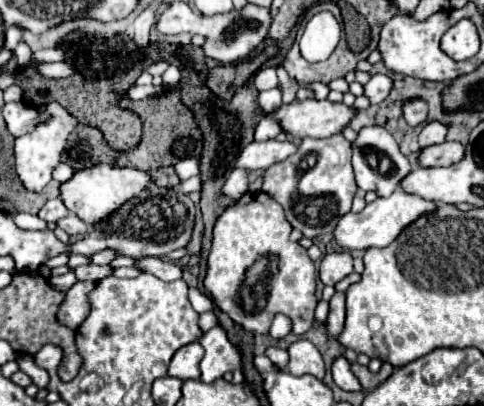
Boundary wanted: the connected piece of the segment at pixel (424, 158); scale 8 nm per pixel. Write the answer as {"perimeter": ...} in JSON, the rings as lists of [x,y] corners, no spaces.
{"perimeter":[[[444,141],[424,147],[418,153],[418,165],[422,167],[450,167],[464,157],[464,147],[456,141]]]}

